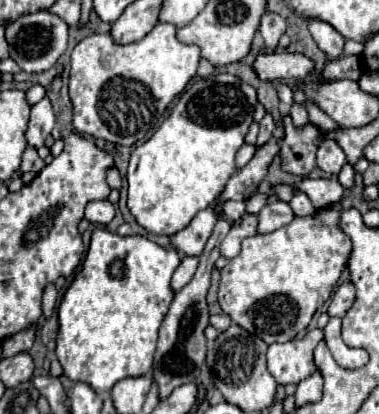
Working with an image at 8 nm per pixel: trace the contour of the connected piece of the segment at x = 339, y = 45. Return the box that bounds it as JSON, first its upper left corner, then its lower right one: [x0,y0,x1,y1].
[306,18,344,58]

